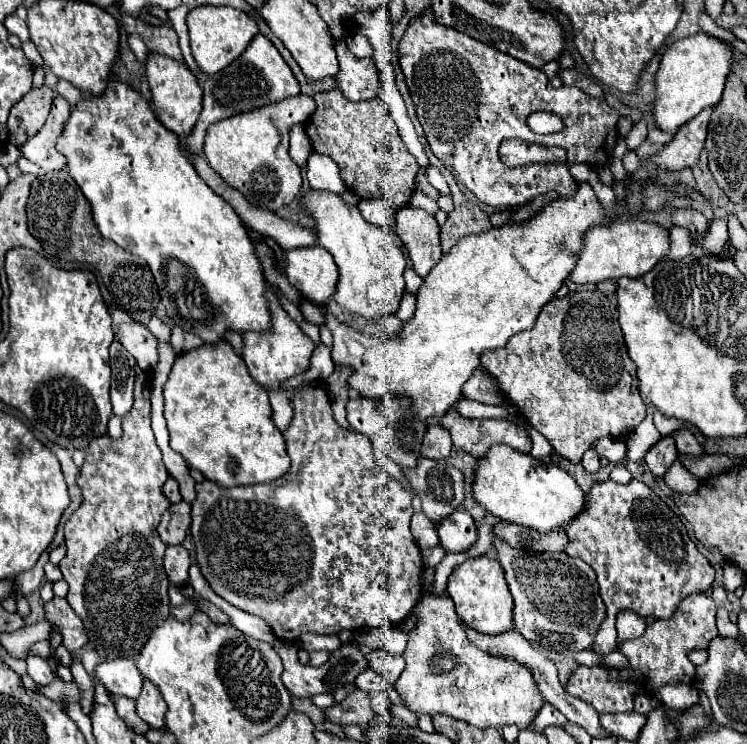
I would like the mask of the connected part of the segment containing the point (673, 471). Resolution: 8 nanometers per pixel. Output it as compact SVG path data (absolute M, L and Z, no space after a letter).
M675 461L675 465L671 465L671 469L665 473L663 479L669 485L669 489L677 491L677 493L693 493L693 491L697 491L697 485L699 485L699 479L697 477L691 479L691 473L687 473L687 469L683 469L683 465L679 461Z

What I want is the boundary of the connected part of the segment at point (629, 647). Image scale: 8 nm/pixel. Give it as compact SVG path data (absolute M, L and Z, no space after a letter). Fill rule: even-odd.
M703 593L685 597L679 603L677 613L671 619L657 619L653 623L647 625L645 633L639 639L631 639L631 641L621 641L617 645L617 651L623 653L629 659L629 665L623 669L601 669L601 667L577 667L571 673L569 683L565 685L565 691L573 697L583 699L585 703L593 705L595 711L601 713L629 713L633 711L633 699L639 693L655 693L657 689L665 687L665 685L693 685L695 683L695 665L689 661L689 653L695 649L707 649L707 645L711 643L711 637L717 637L717 627L715 627L715 601Z

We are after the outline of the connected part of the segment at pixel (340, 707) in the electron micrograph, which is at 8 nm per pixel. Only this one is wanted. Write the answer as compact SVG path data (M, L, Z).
M355 689L345 701L337 703L335 707L331 709L325 709L325 721L331 721L331 723L341 723L341 727L345 725L361 725L365 727L373 717L373 711L371 711L371 701L369 701L369 695L365 691L359 691Z

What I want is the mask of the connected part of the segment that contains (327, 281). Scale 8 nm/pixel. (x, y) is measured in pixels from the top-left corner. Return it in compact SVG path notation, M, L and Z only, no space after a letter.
M323 247L291 249L285 253L285 259L287 279L305 299L323 305L335 293L337 265Z

